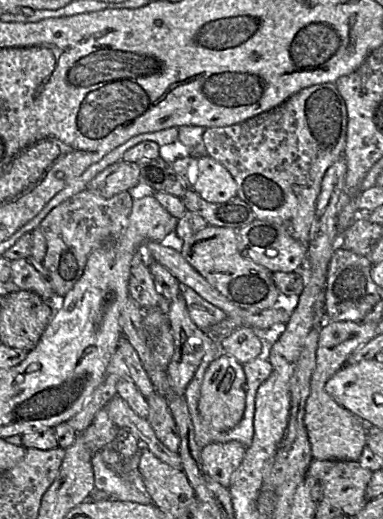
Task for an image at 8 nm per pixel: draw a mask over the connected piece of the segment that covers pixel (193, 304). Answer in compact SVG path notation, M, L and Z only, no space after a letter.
M181 286L180 293L186 302L192 321L201 330L208 330L226 318L225 312L207 302L193 289Z

